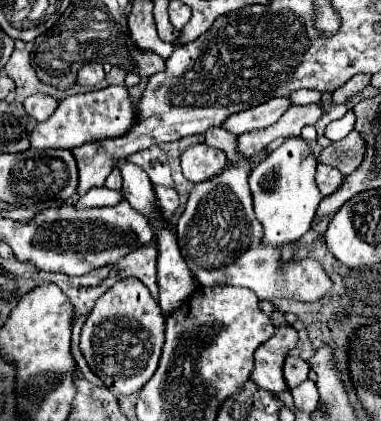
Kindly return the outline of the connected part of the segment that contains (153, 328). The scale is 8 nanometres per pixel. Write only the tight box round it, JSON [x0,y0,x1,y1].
[81,277,165,395]

